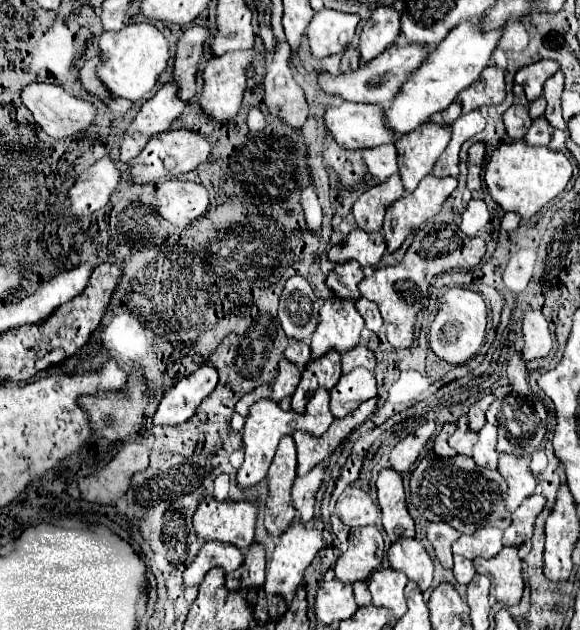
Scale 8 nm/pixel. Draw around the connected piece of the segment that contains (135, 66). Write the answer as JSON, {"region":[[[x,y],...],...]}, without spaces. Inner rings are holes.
{"region":[[[151,23],[127,25],[121,31],[107,31],[99,41],[101,55],[105,63],[99,67],[99,79],[107,85],[113,97],[125,97],[131,101],[147,99],[159,81],[159,75],[167,69],[169,63],[169,43],[161,29]]]}

